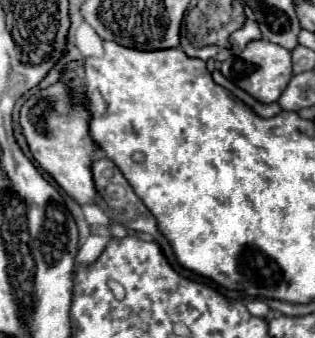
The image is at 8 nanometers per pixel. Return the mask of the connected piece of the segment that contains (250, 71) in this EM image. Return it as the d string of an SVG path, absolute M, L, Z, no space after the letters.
M255 40L255 42L249 42L247 48L239 56L225 60L221 64L221 72L225 78L229 78L235 86L239 86L247 94L251 94L255 100L259 100L263 104L271 104L271 102L279 100L287 82L293 76L291 52L285 50L283 46L275 46L273 42L267 42L267 40Z

